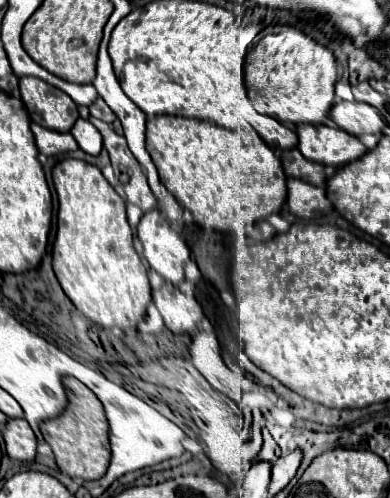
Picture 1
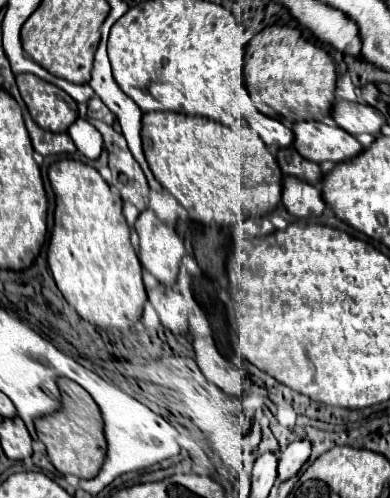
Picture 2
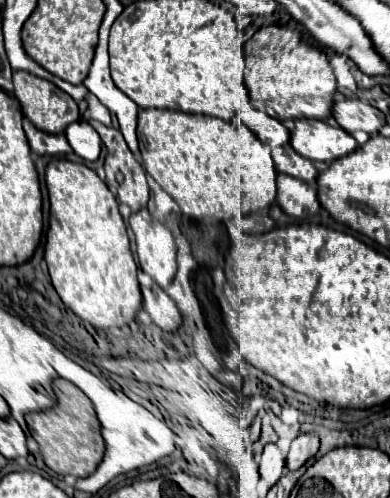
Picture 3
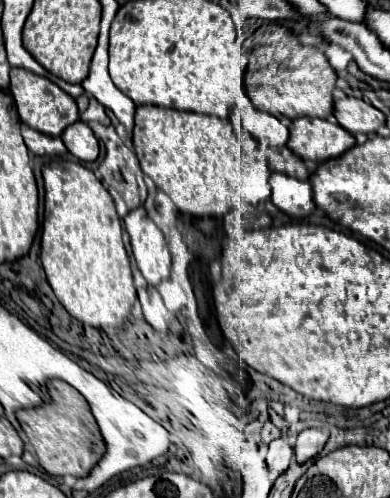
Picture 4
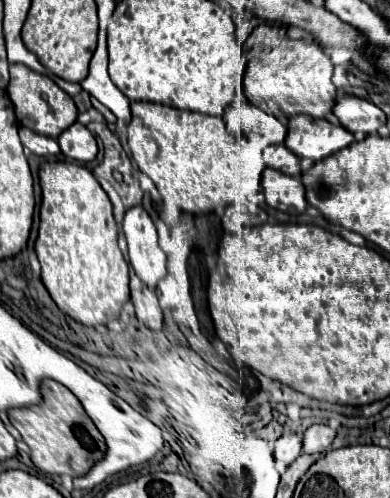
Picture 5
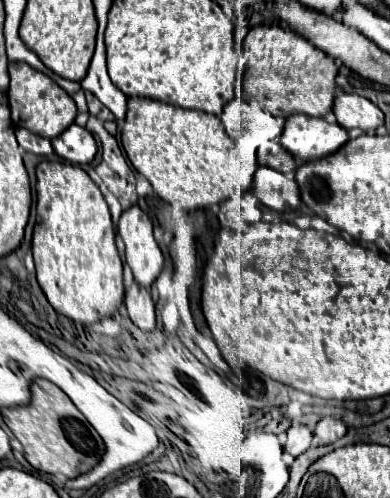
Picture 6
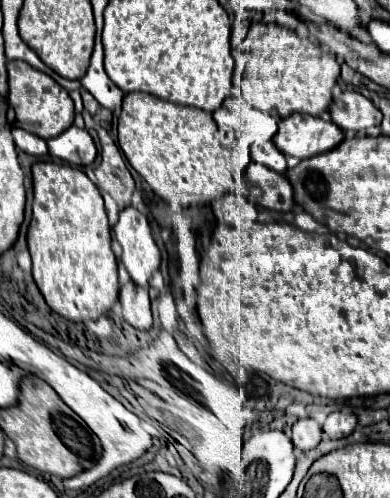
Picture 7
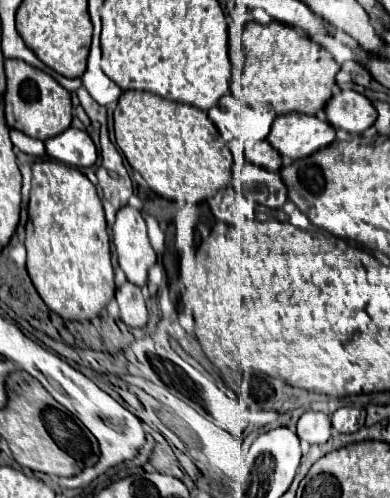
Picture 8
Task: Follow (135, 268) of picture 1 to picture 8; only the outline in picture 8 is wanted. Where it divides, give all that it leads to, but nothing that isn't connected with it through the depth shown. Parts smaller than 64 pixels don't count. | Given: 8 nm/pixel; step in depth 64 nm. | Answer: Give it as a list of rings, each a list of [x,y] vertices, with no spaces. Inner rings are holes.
[[[44,160],[32,164],[32,192],[30,192],[30,220],[26,224],[26,250],[28,250],[28,274],[50,310],[64,320],[90,320],[96,318],[108,302],[114,298],[114,268],[110,254],[108,226],[102,210],[102,200],[94,184],[72,166],[56,160]]]

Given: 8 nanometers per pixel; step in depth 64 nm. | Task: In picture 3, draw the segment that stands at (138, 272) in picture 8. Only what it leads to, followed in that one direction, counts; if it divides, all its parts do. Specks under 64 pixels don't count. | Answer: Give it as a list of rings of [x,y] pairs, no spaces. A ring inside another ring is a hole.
[[[148,208],[136,212],[128,224],[136,236],[136,256],[140,268],[150,274],[158,286],[168,288],[178,270],[178,244],[172,232],[158,222]]]

